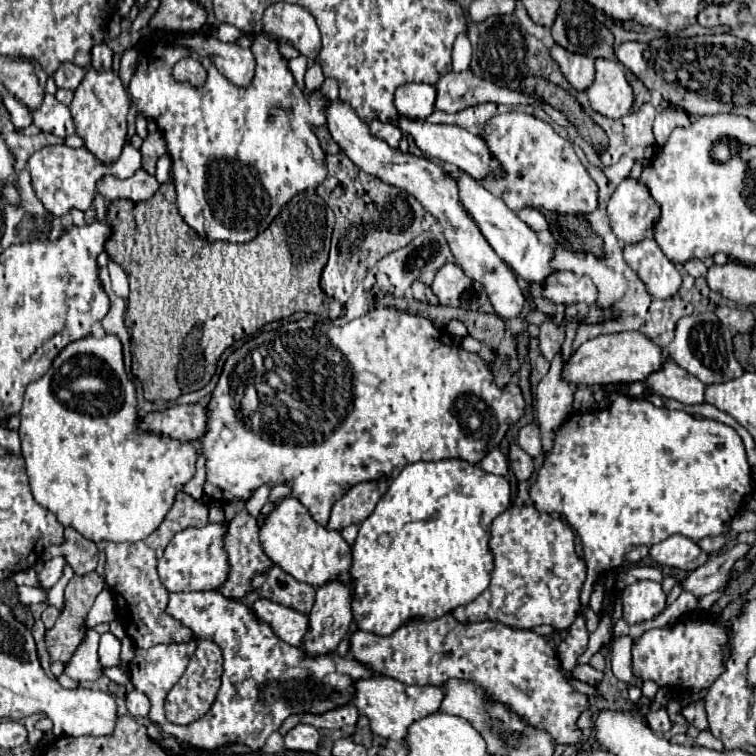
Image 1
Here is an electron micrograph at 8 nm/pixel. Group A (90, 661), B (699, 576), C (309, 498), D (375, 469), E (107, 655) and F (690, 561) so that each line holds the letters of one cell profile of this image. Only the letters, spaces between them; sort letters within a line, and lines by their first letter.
A
B
C D
E
F

